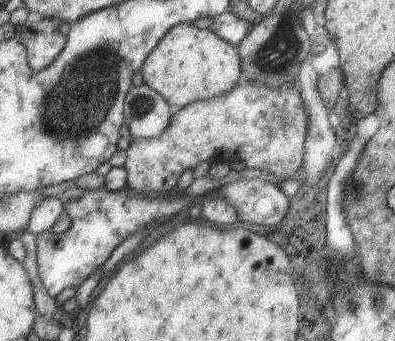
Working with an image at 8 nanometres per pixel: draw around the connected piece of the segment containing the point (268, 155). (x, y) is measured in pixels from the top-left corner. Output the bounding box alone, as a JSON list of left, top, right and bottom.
[124,81,307,192]

